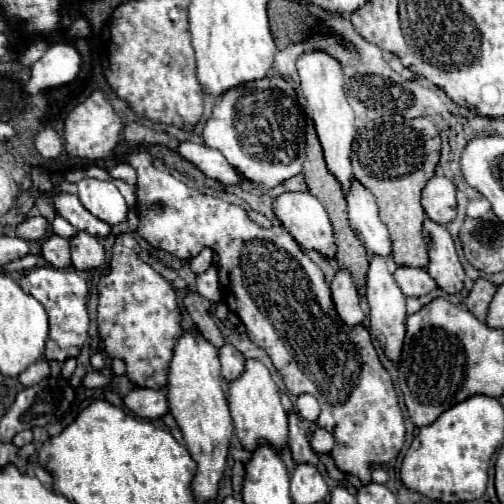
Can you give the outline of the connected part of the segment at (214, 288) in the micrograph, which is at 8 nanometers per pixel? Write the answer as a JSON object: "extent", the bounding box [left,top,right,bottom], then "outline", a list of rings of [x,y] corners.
{"extent":[196,267,220,303],"outline":[[[210,267],[206,273],[196,275],[196,289],[202,297],[206,297],[212,303],[220,301],[220,285],[218,285],[218,271],[216,267]]]}

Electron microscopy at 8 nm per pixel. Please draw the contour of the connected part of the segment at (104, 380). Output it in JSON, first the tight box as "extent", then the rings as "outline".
{"extent":[84,373,112,389],"outline":[[[88,373],[84,377],[84,385],[90,387],[90,389],[104,389],[104,387],[110,387],[112,385],[112,377],[106,377],[102,373]]]}

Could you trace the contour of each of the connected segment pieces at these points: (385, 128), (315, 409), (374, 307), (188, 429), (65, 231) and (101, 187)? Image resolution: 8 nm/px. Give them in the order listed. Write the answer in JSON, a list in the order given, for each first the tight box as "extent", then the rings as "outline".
[{"extent":[352,119,440,267],"outline":[[[380,119],[374,123],[368,123],[364,129],[358,131],[354,143],[352,143],[352,167],[354,177],[374,193],[378,207],[380,207],[380,219],[390,231],[392,239],[392,259],[398,267],[428,267],[428,241],[422,235],[422,225],[426,221],[426,213],[420,205],[420,193],[426,187],[426,183],[434,177],[436,165],[440,161],[440,133],[436,125],[430,119]]]},{"extent":[296,395,320,423],"outline":[[[298,395],[296,397],[296,409],[298,409],[298,415],[310,423],[314,423],[320,415],[320,405],[318,405],[314,395]]]},{"extent":[366,255,406,363],"outline":[[[370,255],[370,267],[366,271],[366,301],[370,305],[370,331],[382,345],[384,353],[398,363],[402,341],[406,335],[406,297],[396,285],[390,273],[390,259],[382,255]]]},{"extent":[168,329,234,503],"outline":[[[184,329],[184,333],[176,341],[174,357],[170,361],[168,405],[178,427],[182,429],[190,455],[198,463],[198,471],[192,481],[192,491],[198,503],[206,503],[216,497],[218,481],[226,467],[228,445],[234,431],[228,401],[224,397],[220,381],[222,377],[218,349],[198,329]]]},{"extent":[52,215,78,239],"outline":[[[56,215],[56,219],[52,221],[52,231],[56,233],[56,235],[60,235],[60,237],[64,237],[64,239],[72,239],[78,231],[66,221],[66,219],[62,219],[60,215]]]},{"extent":[78,179,126,225],"outline":[[[82,179],[78,183],[78,199],[94,217],[108,225],[116,225],[126,219],[126,201],[112,181]]]}]

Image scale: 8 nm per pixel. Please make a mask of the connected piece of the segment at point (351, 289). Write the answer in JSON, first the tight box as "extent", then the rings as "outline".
{"extent":[330,271,364,325],"outline":[[[348,271],[336,273],[336,277],[330,283],[330,289],[340,319],[346,325],[360,325],[364,321],[364,311],[360,307],[360,295],[350,273]]]}

